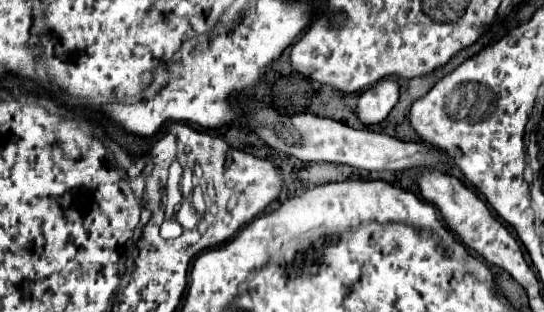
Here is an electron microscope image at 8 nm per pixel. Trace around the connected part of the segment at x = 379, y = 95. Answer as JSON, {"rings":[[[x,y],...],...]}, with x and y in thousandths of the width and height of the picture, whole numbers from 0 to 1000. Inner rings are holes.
{"rings":[[[704,253],[678,279],[656,330],[656,369],[671,401],[700,394],[715,356],[726,343],[733,317],[733,266],[730,253]]]}

